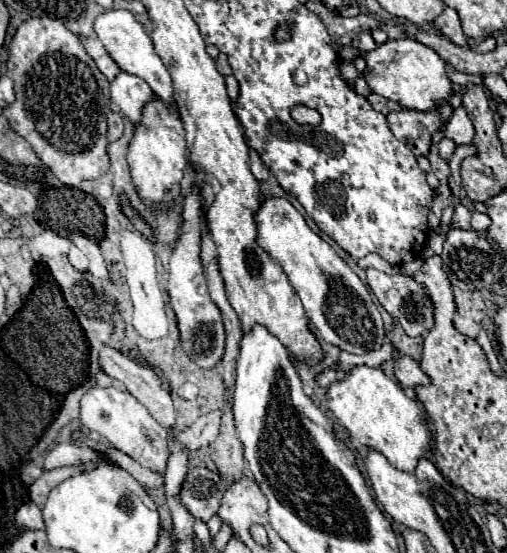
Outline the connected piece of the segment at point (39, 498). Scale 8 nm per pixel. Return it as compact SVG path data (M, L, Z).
M67 466L67 468L57 468L57 470L51 470L51 472L45 472L39 480L35 480L35 482L31 484L31 488L29 488L31 500L33 500L39 508L43 508L49 492L51 492L57 484L61 484L63 480L67 480L69 476L75 476L75 474L79 474L79 472L83 472L83 466Z

